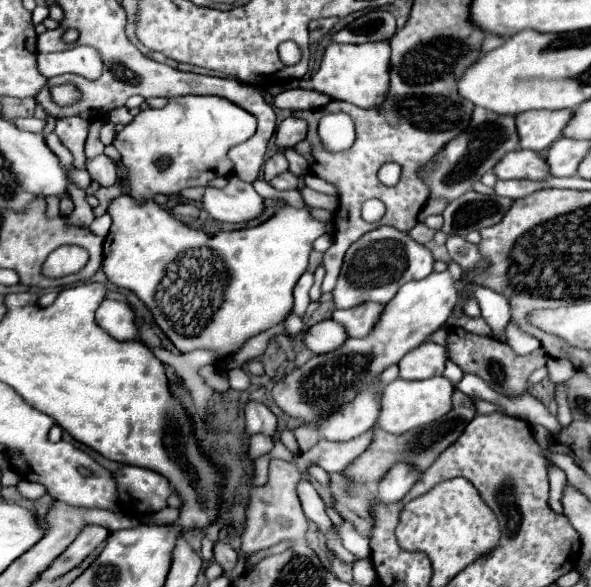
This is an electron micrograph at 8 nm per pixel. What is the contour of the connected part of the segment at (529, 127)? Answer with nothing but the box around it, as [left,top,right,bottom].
[516,110,572,150]

